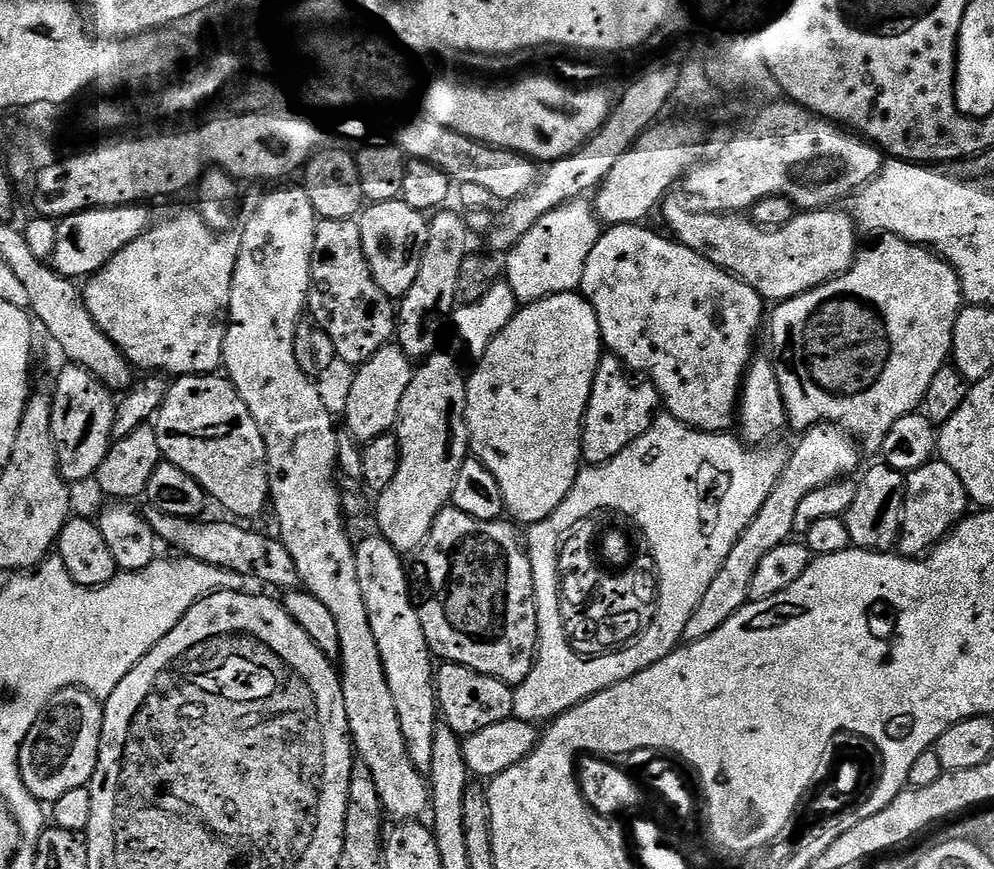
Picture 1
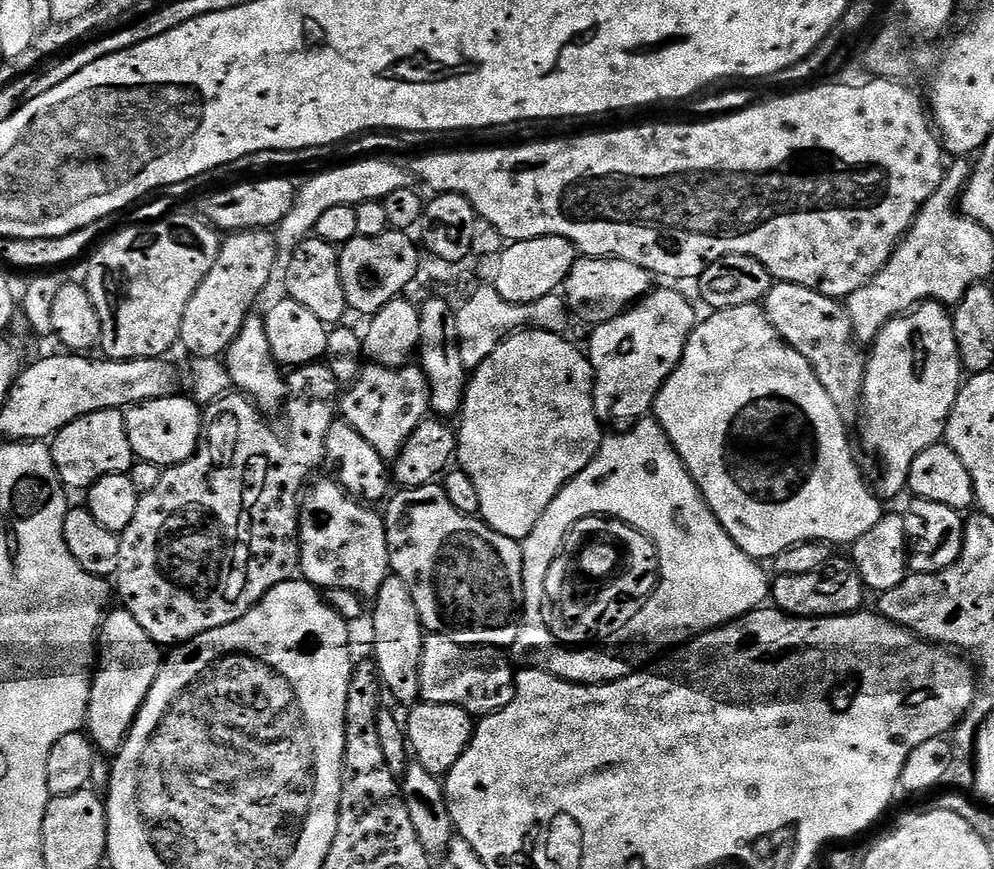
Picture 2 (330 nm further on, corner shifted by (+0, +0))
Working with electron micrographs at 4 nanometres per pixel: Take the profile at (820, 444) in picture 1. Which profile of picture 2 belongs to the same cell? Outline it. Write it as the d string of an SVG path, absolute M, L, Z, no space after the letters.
M935 302L917 304L911 312L893 318L876 335L870 351L864 365L862 415L859 417L860 440L870 455L880 459L880 468L884 471L883 495L896 496L907 489L910 466L914 466L914 458L918 458L922 450L944 440L952 407L960 393L962 365L949 309Z

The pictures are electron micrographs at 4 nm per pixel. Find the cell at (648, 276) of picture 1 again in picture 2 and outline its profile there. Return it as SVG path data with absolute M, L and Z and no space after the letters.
M580 258L564 279L562 295L569 313L575 319L577 316L578 319L585 320L588 326L595 326L605 324L615 316L619 316L621 312L633 307L636 301L644 299L653 288L652 273L642 270L642 266L634 266L634 262Z

